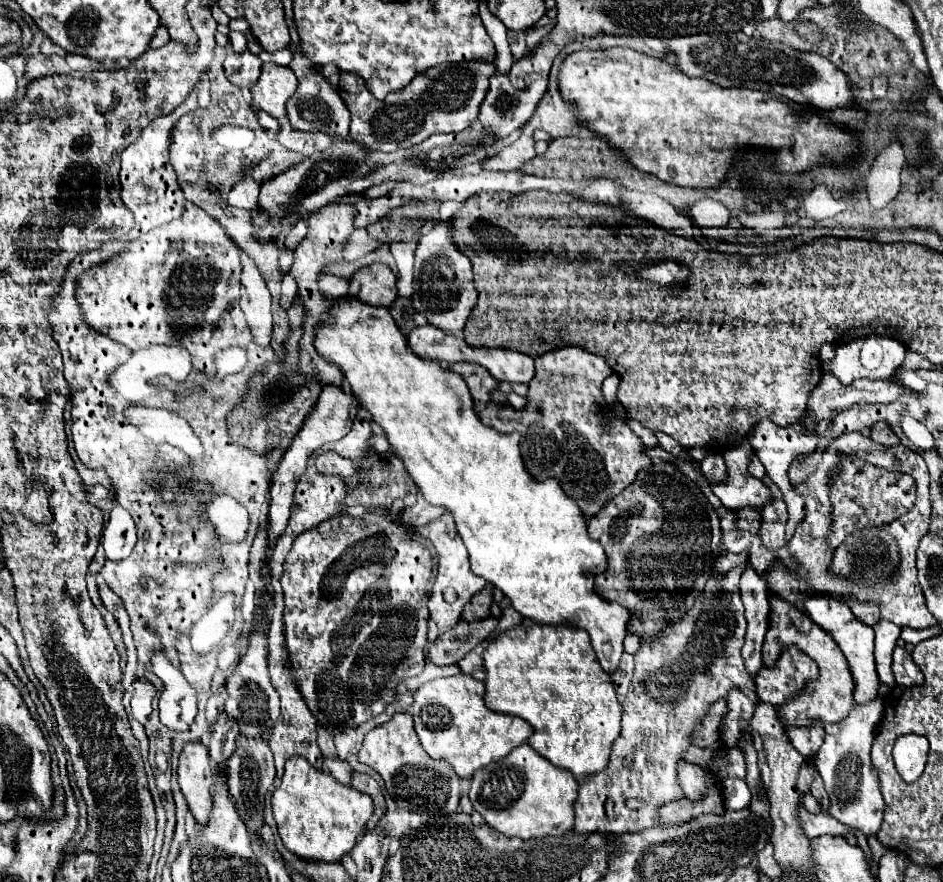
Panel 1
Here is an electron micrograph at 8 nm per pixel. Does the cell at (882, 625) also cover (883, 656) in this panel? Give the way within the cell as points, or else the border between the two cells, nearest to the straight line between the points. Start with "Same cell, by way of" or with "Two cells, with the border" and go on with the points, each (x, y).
Same cell, by way of (881, 641)

